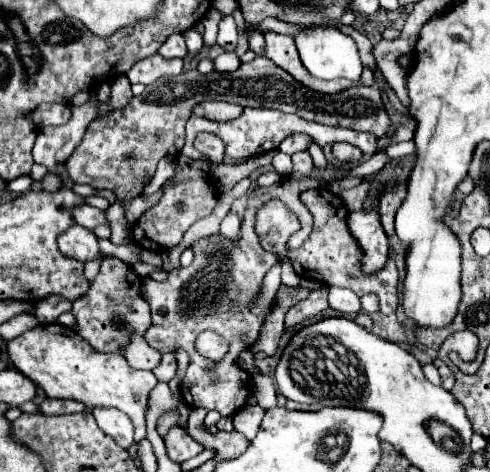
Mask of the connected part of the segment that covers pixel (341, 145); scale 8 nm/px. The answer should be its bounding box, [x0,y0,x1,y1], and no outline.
[332,142,362,162]

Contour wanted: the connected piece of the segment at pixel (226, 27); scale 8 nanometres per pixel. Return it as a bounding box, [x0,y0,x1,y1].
[218,16,238,50]

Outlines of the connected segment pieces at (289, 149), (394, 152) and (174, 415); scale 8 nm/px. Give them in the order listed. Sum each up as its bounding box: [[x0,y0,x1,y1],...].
[[278,134,310,154],[386,140,416,158],[158,410,178,436]]

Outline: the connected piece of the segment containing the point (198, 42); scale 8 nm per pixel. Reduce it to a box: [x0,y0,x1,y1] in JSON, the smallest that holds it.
[184,29,204,56]

